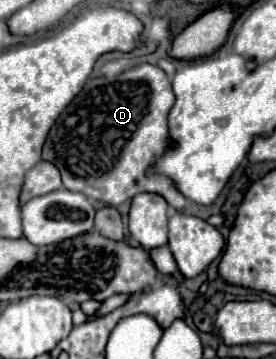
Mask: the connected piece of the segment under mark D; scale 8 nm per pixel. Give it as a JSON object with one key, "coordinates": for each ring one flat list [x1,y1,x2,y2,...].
{"coordinates":[[140,64,116,78,92,78,52,126,42,150,42,160,60,168,62,182,68,190,82,192,102,204,118,206,138,192,156,192,164,196,172,208,182,210,188,200,180,190,176,190,164,174,148,174,148,166,152,166,152,162,156,162,156,158,168,148,168,110,172,110,172,102,176,102,172,82,162,68,152,64]]}

